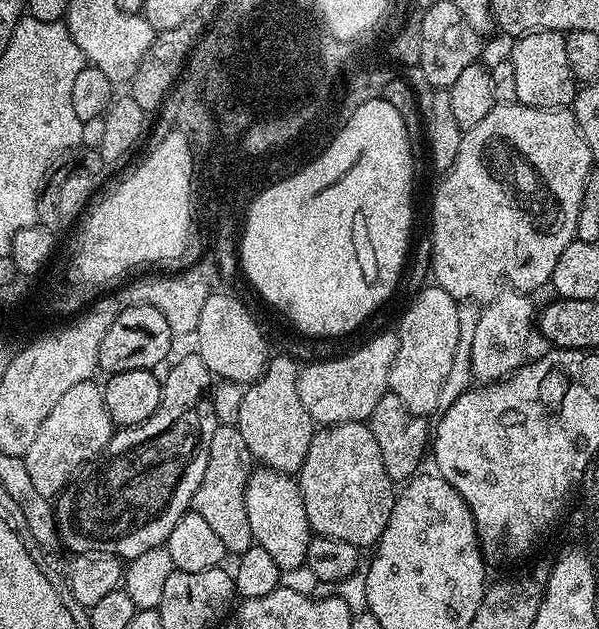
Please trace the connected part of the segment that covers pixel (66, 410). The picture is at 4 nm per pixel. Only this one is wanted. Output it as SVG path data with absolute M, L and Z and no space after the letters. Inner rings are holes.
M84 380L79 382L79 386L71 386L71 390L59 398L51 414L43 418L43 426L39 426L39 434L23 458L39 494L53 498L61 493L82 468L96 461L104 452L114 431L115 425L107 414L102 385L93 380Z

